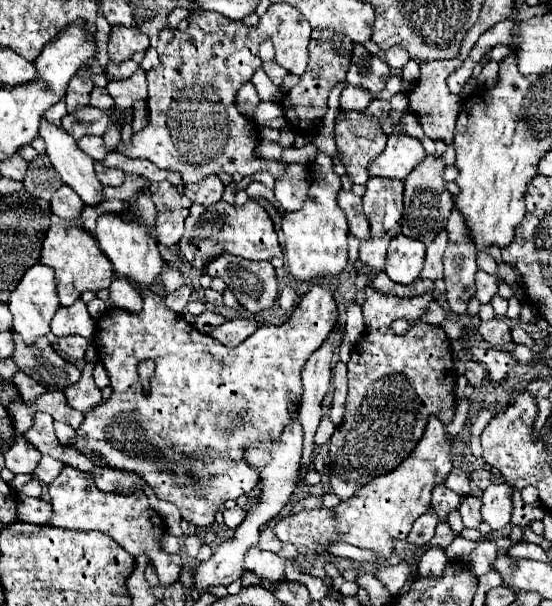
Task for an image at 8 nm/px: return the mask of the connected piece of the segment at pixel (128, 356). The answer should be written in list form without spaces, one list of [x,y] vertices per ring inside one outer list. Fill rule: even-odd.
[[[312,285],[284,325],[262,325],[236,349],[228,349],[220,345],[220,341],[200,333],[194,325],[188,325],[180,315],[168,311],[160,295],[150,289],[140,291],[144,299],[142,313],[110,309],[96,323],[94,345],[108,371],[112,397],[86,413],[82,425],[76,429],[74,441],[68,445],[88,459],[100,457],[106,467],[138,473],[154,489],[158,499],[178,505],[182,519],[196,527],[208,527],[226,501],[252,493],[260,483],[256,471],[244,465],[240,445],[244,445],[244,441],[268,441],[268,437],[276,437],[276,433],[288,425],[288,405],[292,405],[292,397],[302,397],[300,373],[304,361],[308,361],[310,353],[320,349],[328,333],[338,325],[338,303],[328,287]],[[144,359],[156,361],[150,395],[142,393],[138,377],[138,363]]]

